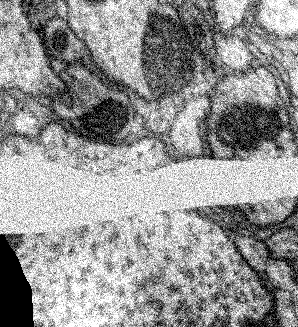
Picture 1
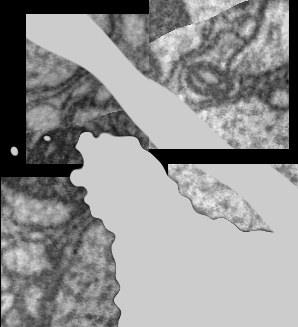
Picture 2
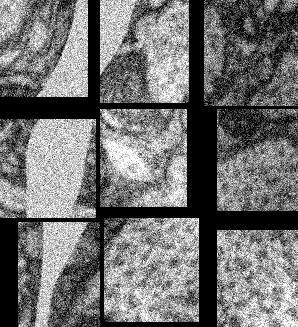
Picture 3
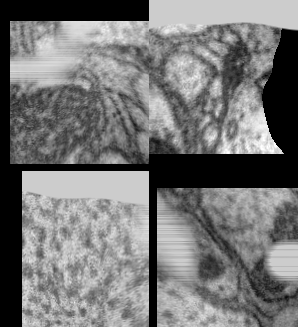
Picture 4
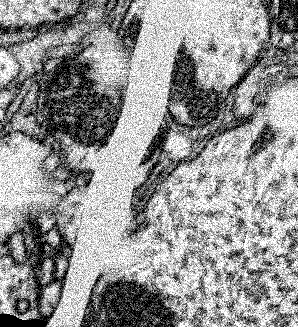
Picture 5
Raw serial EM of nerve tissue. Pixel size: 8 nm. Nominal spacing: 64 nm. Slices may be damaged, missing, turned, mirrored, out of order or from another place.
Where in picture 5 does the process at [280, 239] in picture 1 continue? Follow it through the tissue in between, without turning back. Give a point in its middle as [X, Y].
[74, 214]

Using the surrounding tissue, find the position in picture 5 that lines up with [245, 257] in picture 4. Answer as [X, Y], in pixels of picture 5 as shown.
[226, 78]

